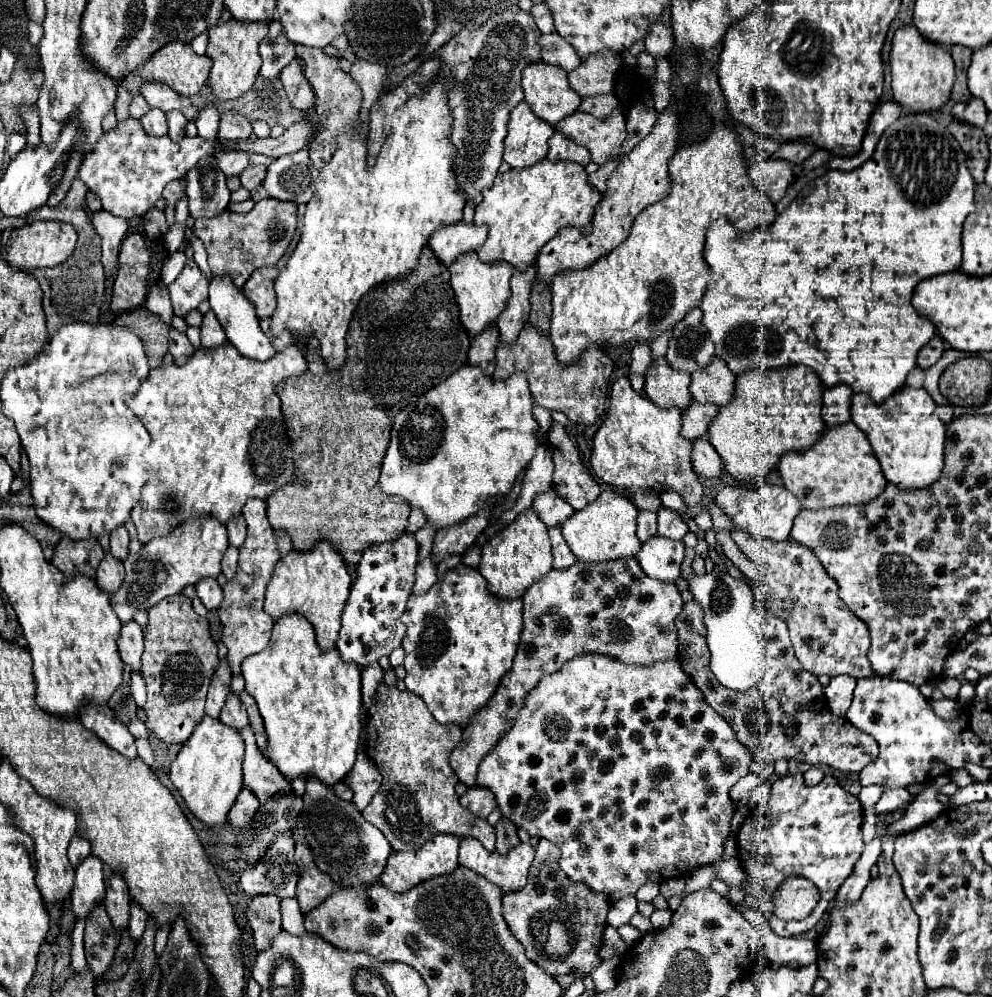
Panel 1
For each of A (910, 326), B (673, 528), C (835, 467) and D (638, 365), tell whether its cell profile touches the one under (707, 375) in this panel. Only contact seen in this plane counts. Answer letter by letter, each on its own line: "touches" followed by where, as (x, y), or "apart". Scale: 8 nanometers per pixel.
A: touches (727, 365)
B: apart
C: apart
D: apart

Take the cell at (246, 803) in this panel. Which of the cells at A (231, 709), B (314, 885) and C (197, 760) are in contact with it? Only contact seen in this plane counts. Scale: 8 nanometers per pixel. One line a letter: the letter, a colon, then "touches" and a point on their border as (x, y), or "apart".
A: apart
B: apart
C: touches (233, 804)

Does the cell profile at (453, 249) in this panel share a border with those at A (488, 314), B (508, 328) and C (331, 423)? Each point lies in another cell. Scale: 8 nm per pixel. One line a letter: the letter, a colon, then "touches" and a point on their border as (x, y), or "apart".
A: touches (461, 256)
B: apart
C: touches (435, 257)

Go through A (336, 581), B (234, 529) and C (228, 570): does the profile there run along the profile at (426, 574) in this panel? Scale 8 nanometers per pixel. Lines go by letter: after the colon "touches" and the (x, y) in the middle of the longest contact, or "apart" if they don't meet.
A: apart
B: apart
C: apart

